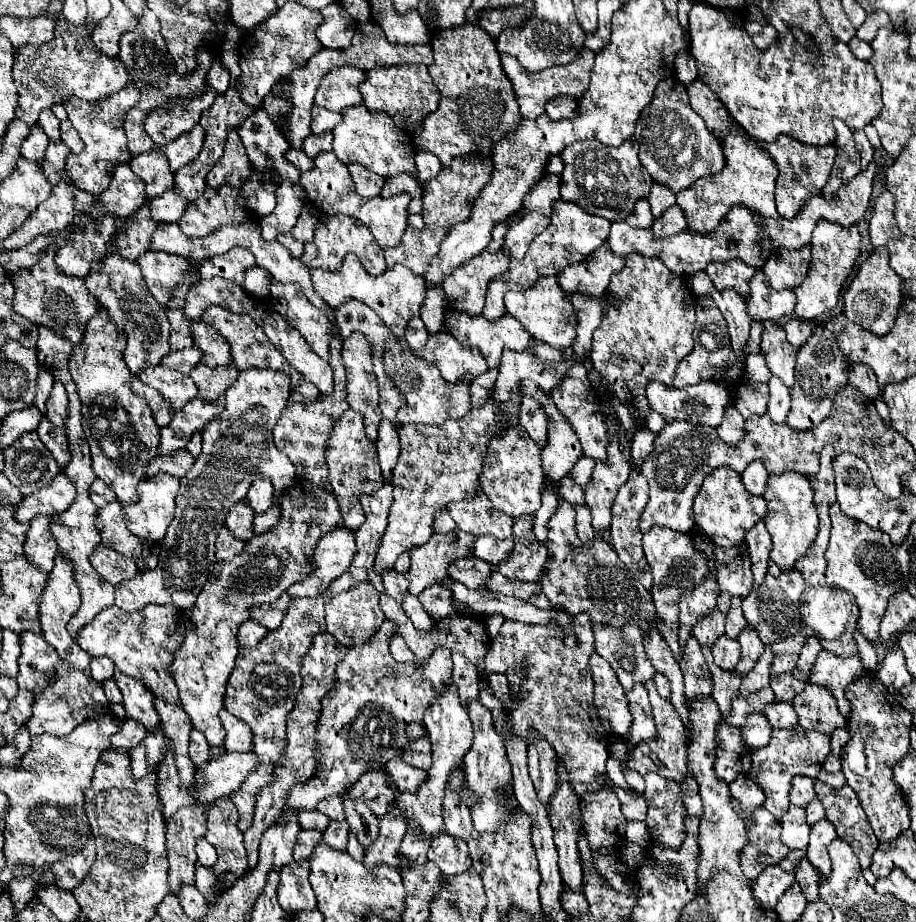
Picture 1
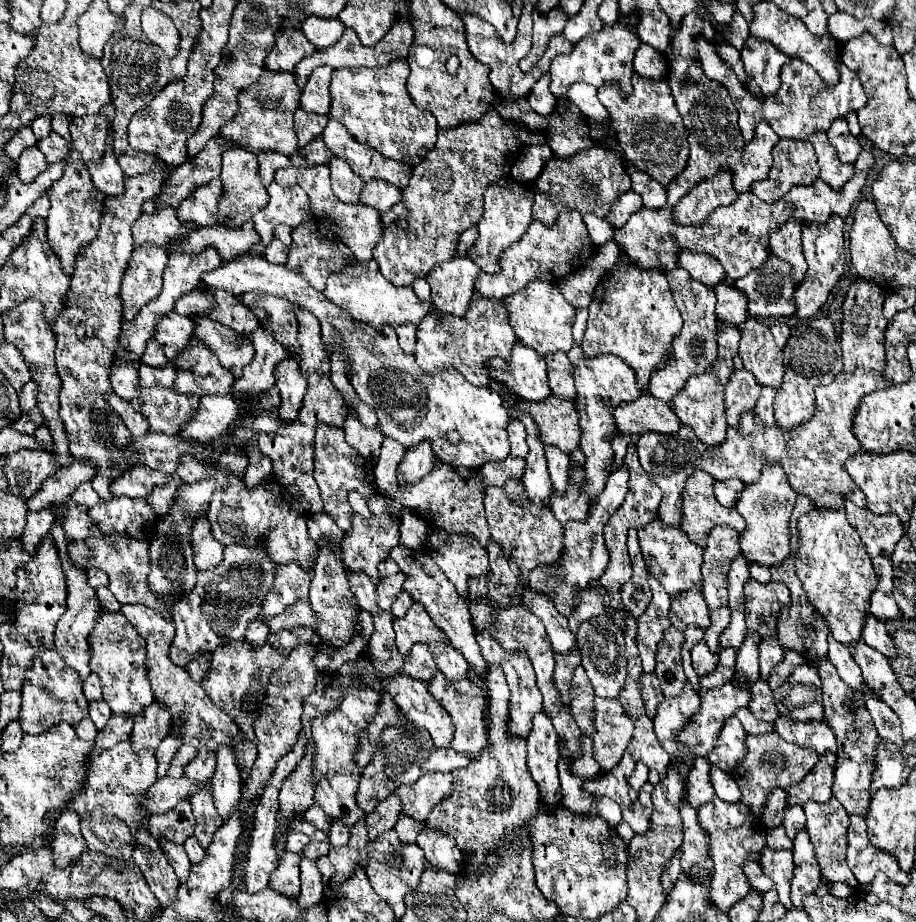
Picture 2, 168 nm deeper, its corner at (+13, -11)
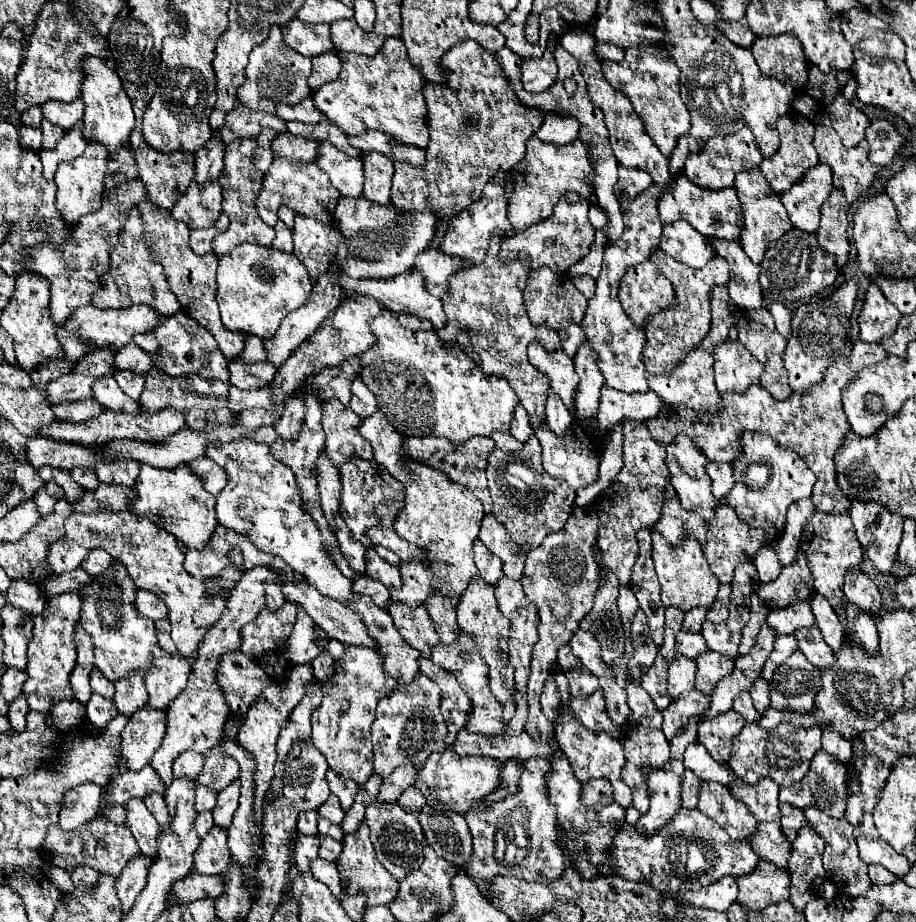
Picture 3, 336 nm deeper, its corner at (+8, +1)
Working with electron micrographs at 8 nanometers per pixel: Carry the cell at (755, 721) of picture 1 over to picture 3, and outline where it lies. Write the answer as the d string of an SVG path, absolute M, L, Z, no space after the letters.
M730 710L726 714L720 714L712 720L704 720L698 724L698 736L696 740L708 750L708 754L720 762L726 764L732 748L732 738L744 728L746 720L738 716L738 712Z

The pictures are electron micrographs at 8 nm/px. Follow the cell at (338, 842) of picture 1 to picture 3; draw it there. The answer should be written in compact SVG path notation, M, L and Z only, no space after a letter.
M320 836L320 858L334 862L338 854L342 852L342 842L330 838L330 836Z

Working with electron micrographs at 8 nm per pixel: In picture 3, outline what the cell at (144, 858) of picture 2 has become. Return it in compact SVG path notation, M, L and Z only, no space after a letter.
M128 800L126 804L126 826L132 830L142 854L156 858L158 850L158 834L162 832L160 824L150 816L148 808L142 800Z

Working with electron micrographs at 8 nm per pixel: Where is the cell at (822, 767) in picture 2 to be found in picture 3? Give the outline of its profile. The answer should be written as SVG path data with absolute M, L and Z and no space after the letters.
M818 750L816 756L812 758L808 774L800 782L796 782L788 788L780 788L780 802L786 802L786 804L790 804L794 808L802 808L802 810L808 806L816 806L818 810L826 812L832 818L844 818L846 796L848 796L844 780L846 780L846 768L842 764L838 764L836 758L830 756L828 752Z

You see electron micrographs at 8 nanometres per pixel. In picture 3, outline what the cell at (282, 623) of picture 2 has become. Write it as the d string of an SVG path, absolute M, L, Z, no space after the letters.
M288 582L282 586L282 592L288 602L302 606L306 610L306 614L330 634L330 638L342 642L344 646L366 646L366 648L378 650L378 642L368 634L368 628L362 624L362 618L358 614L354 614L354 610L346 608L346 604L342 604L338 600L330 600L330 596L322 596L314 586L306 584L306 582L296 582L296 584Z

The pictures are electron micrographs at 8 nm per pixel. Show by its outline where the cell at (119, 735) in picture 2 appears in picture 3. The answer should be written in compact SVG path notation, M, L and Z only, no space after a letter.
M134 674L134 676L128 676L126 682L118 680L116 684L116 706L118 706L118 712L122 714L134 714L136 710L140 710L148 696L146 696L146 686L144 686L144 676L142 674Z

